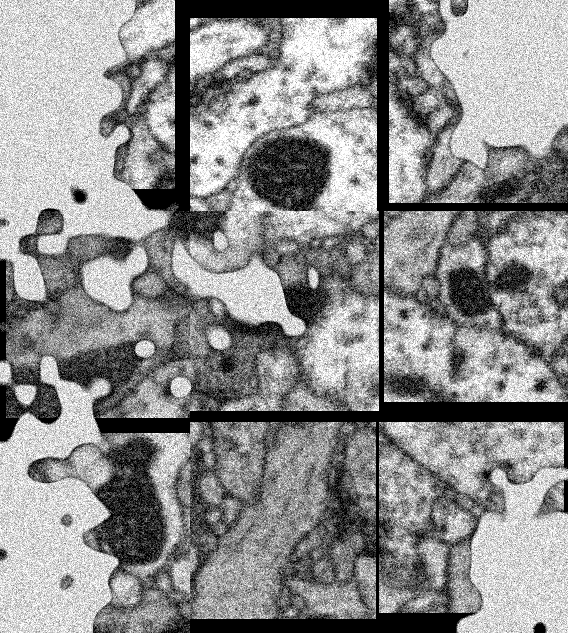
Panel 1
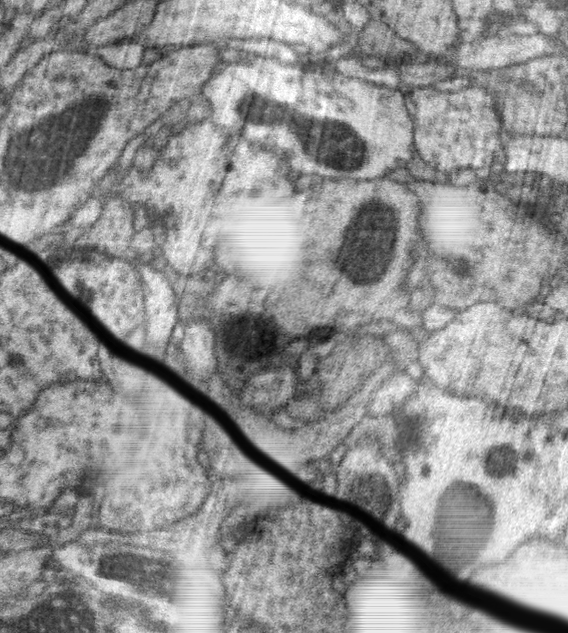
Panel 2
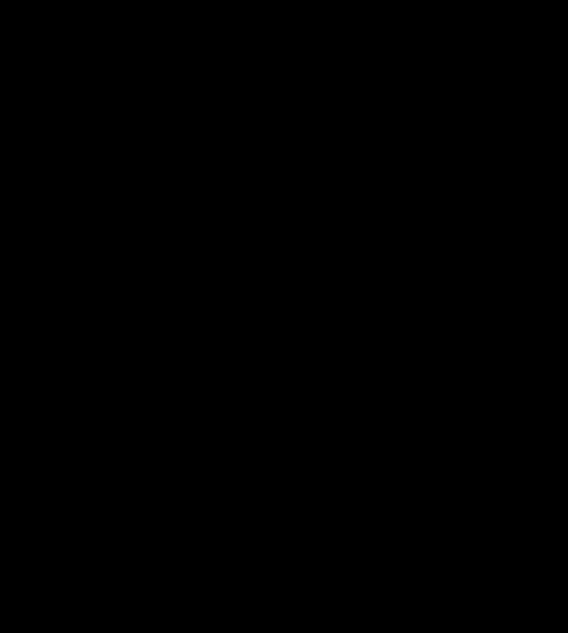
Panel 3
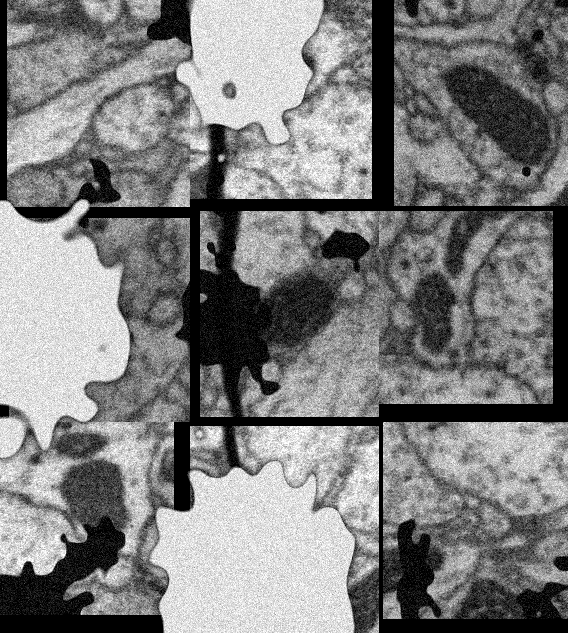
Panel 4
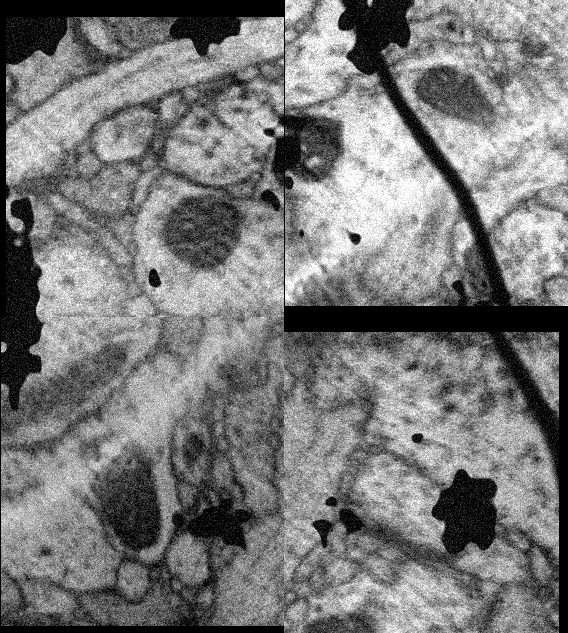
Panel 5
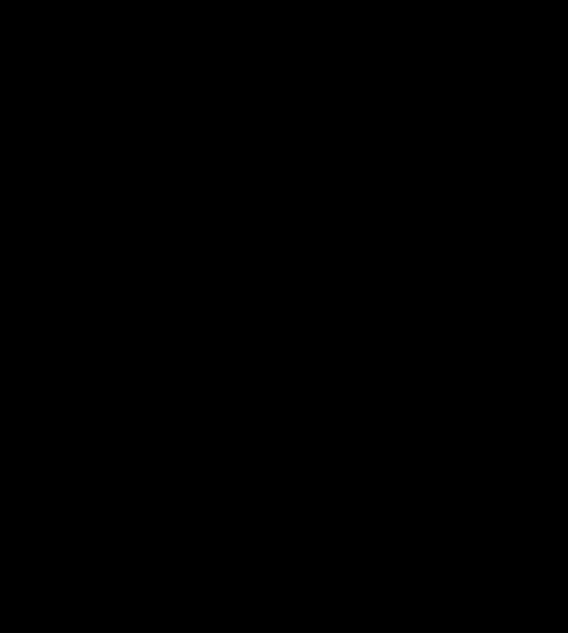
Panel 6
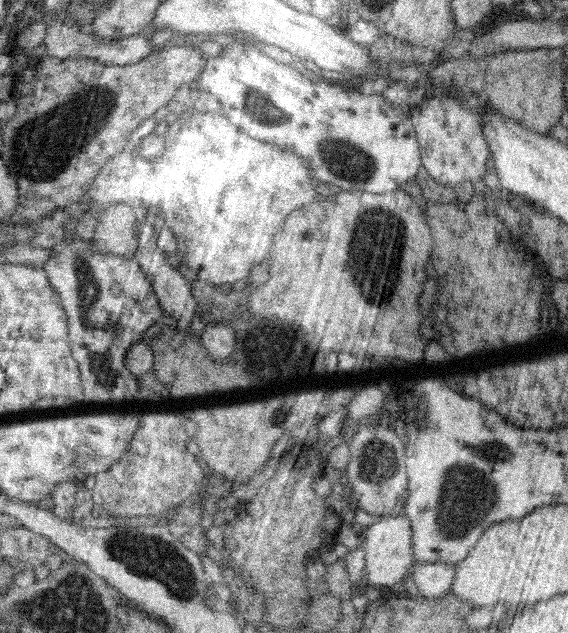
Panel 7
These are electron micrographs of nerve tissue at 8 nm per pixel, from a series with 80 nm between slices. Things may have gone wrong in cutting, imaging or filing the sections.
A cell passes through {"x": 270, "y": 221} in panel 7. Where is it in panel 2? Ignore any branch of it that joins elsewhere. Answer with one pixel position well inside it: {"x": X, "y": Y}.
{"x": 209, "y": 191}

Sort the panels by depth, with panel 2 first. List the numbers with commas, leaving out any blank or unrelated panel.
2, 7, 4, 5, 1

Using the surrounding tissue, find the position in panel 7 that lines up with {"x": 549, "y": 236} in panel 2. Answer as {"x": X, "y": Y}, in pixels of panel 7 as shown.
{"x": 542, "y": 284}

